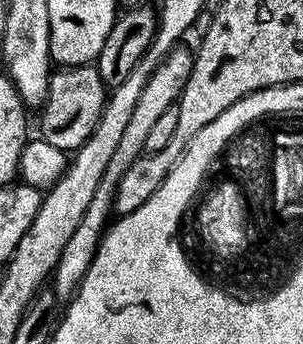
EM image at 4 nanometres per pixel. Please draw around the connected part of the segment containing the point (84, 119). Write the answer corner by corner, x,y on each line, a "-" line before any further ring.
96,65
67,66
54,69
49,75
47,96
39,107
39,113
41,113
40,137
45,138
47,144
55,144
55,148
66,152
76,152
76,150
85,143
87,136
91,136
91,132
95,128
95,124
99,120
99,116
105,107
106,97
107,87
105,81
99,76

